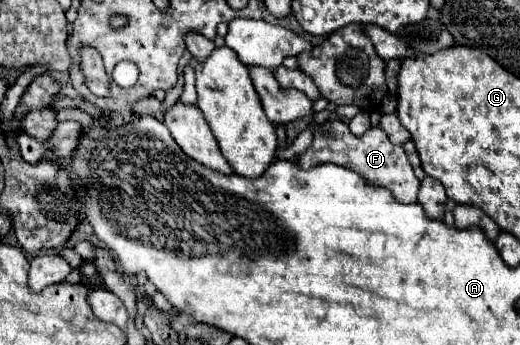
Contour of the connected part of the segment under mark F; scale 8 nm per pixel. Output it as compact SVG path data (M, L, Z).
M339 119L319 123L313 129L311 145L295 161L303 169L309 169L309 167L315 167L315 165L323 165L323 163L335 163L335 165L353 169L369 185L389 189L393 193L395 201L399 201L399 203L415 203L415 199L417 199L419 179L415 177L413 167L407 161L407 155L405 155L403 147L401 145L391 145L391 141L387 139L385 131L379 129L379 127L371 127L361 137L355 137L355 135L351 135L347 123L343 123Z

